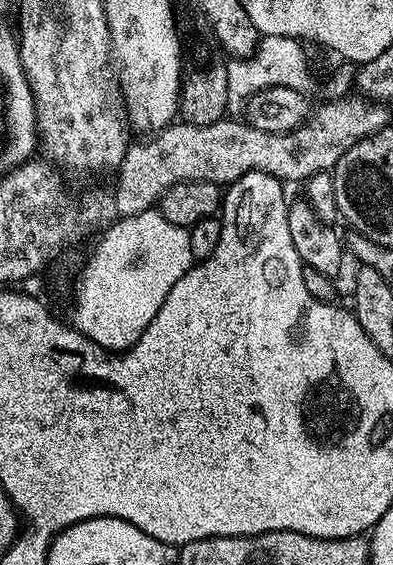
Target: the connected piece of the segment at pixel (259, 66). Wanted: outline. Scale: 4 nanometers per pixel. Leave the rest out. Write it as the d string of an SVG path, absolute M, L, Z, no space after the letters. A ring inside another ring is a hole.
M265 34L259 39L259 47L248 58L231 58L227 63L227 75L229 76L228 111L235 116L242 115L246 111L247 102L255 93L260 93L263 89L274 86L284 86L302 92L309 91L311 66L307 63L307 54L303 49L305 49L304 43L298 38Z

